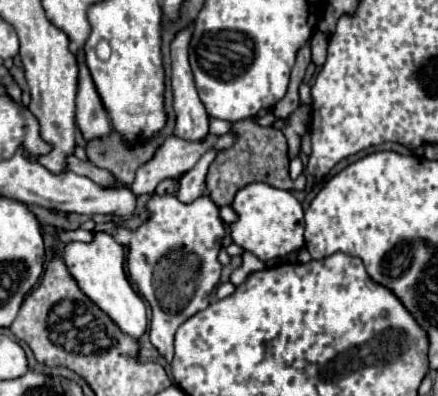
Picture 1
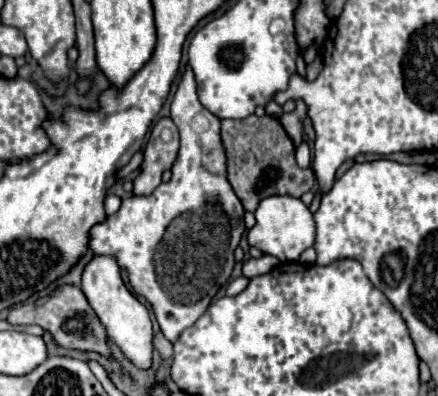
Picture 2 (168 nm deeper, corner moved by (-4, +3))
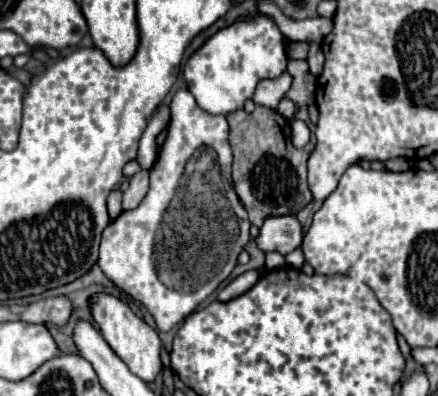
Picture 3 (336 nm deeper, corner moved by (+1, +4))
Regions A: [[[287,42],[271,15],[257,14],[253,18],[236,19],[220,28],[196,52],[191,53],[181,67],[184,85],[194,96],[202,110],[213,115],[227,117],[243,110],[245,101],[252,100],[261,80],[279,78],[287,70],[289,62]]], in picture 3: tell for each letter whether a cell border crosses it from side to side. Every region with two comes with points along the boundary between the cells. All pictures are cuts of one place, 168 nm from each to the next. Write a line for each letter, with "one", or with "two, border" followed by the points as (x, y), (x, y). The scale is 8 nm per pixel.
A: one

